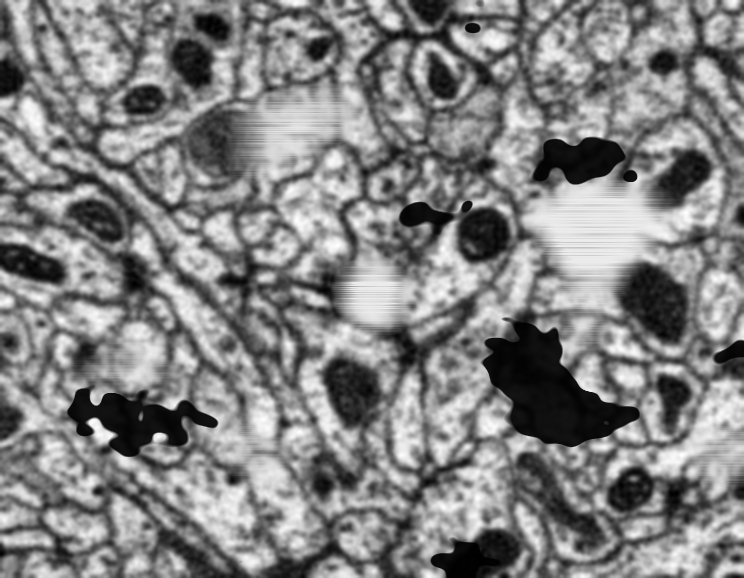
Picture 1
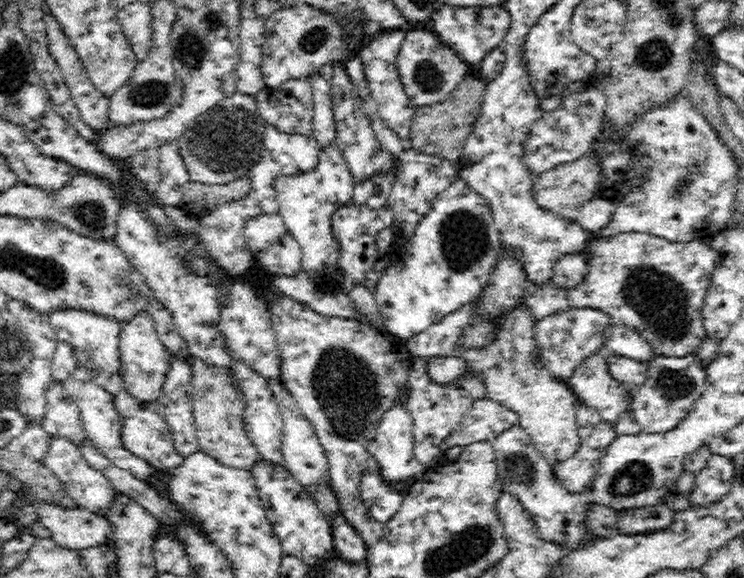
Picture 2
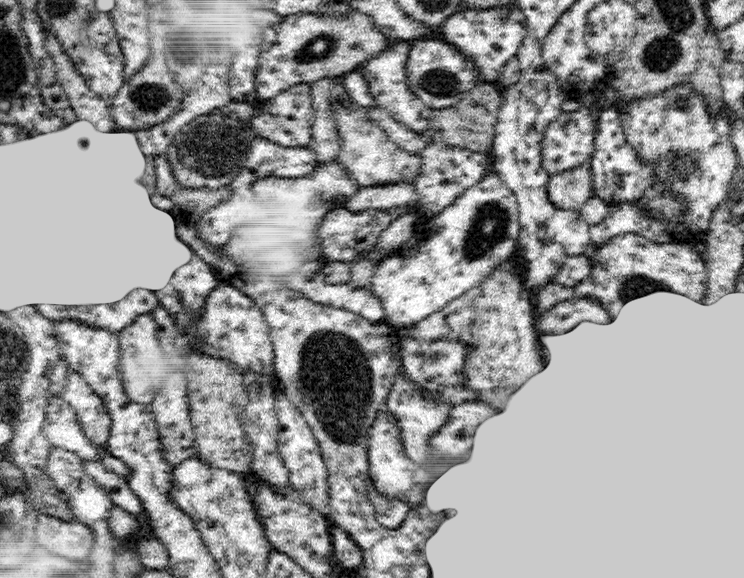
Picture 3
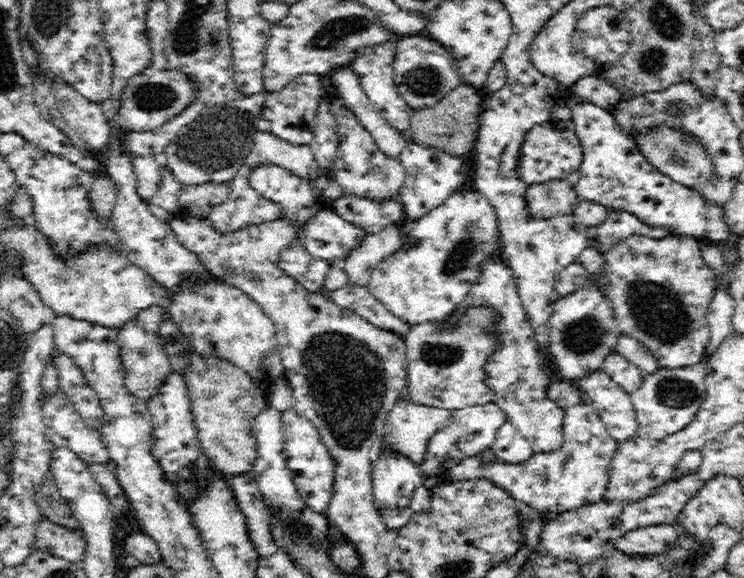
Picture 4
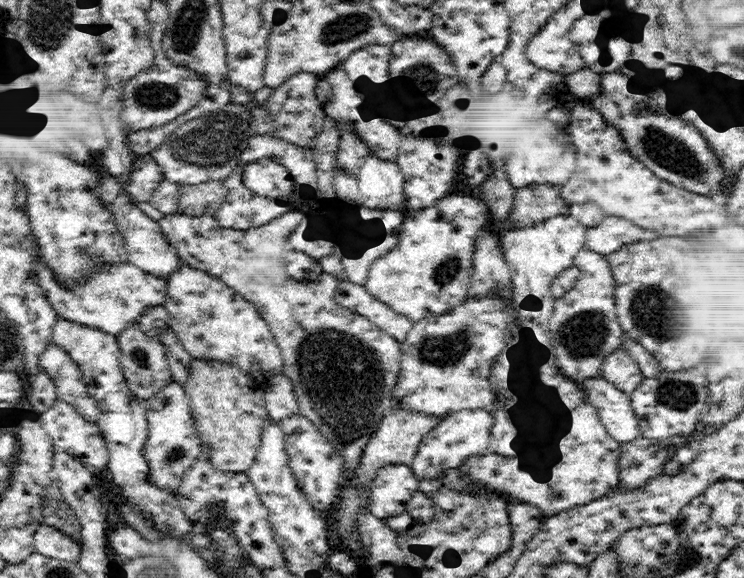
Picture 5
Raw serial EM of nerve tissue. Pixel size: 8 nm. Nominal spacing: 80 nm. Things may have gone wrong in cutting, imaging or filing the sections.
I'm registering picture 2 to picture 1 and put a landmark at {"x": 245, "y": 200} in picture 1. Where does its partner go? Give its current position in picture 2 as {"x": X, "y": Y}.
{"x": 250, "y": 199}

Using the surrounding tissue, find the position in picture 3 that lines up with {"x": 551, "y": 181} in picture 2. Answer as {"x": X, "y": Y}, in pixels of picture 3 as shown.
{"x": 568, "y": 177}

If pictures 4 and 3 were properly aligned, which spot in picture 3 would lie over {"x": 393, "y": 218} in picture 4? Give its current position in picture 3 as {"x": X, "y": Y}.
{"x": 407, "y": 210}

